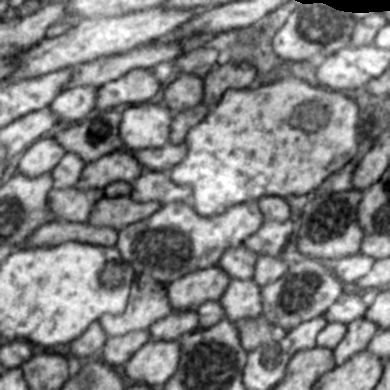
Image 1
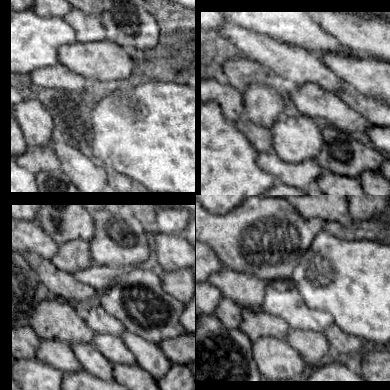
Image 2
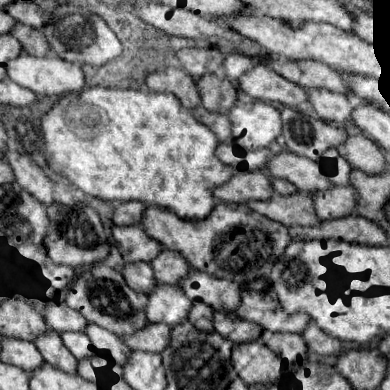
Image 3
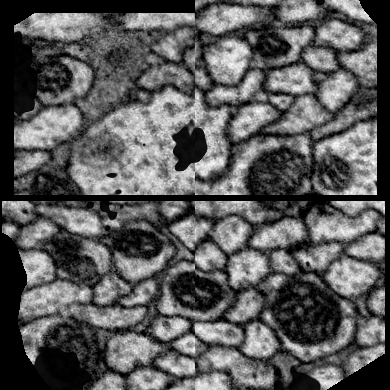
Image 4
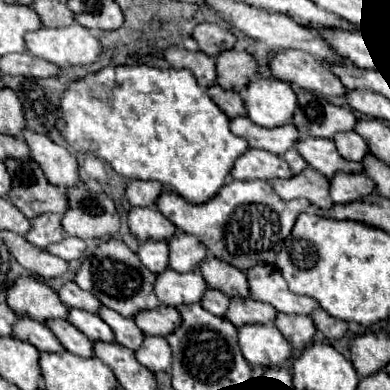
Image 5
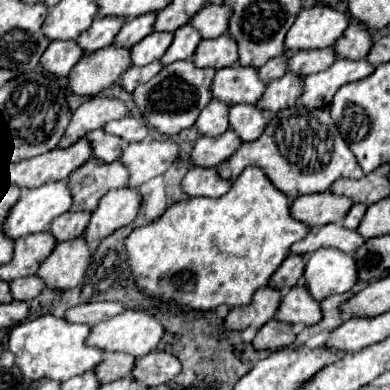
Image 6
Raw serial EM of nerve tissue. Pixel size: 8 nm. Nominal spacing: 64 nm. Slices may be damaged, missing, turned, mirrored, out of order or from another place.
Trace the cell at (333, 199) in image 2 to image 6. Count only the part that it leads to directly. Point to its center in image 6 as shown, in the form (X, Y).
(373, 188)

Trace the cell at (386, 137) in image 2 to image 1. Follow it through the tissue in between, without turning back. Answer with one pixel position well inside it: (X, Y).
(75, 102)

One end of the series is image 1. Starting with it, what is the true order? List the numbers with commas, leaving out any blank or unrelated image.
1, 3, 4, 2, 5, 6

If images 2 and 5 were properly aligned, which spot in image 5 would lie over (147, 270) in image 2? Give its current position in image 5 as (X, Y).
(113, 238)

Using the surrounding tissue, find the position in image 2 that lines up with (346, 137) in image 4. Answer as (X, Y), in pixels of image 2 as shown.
(345, 243)

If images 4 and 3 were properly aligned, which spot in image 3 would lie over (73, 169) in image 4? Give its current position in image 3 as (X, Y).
(55, 125)

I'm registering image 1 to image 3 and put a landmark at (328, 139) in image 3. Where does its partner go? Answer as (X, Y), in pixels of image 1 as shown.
(68, 147)

